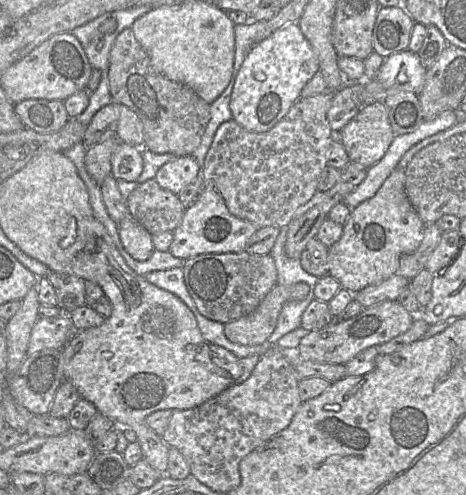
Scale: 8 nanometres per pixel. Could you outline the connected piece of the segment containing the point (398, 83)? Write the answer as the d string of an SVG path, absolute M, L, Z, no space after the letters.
M408 49L386 57L375 78L363 80L364 104L382 100L390 88L419 93L424 85L426 71L417 53Z

